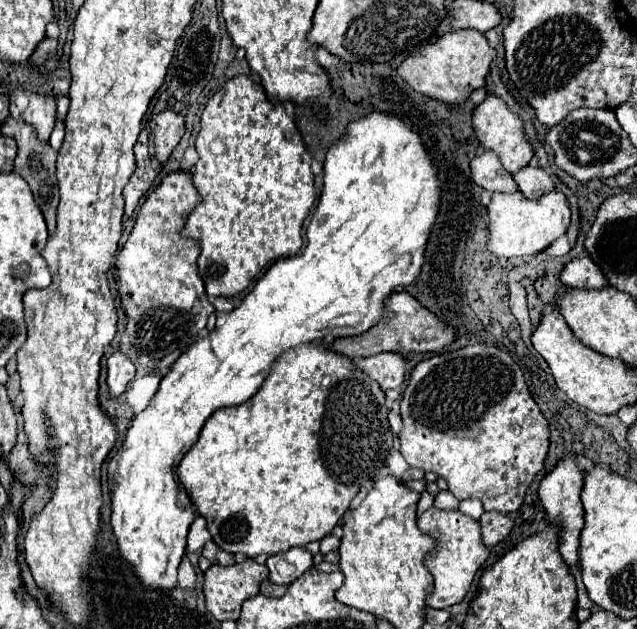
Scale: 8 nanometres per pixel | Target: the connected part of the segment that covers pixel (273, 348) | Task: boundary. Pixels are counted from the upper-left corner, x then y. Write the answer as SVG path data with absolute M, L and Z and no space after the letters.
M371 112L351 122L347 134L327 152L323 180L325 194L321 192L319 206L307 228L309 244L303 254L277 260L257 280L239 308L217 316L215 330L191 344L175 360L149 406L133 418L123 446L109 462L109 524L119 554L131 564L133 574L145 590L173 590L177 586L177 568L185 554L189 526L195 520L193 502L177 482L177 466L197 442L205 420L223 406L247 402L261 388L271 364L281 352L325 336L343 338L367 332L381 320L383 302L393 288L411 284L421 272L425 244L437 220L439 180L437 168L417 132L401 124L397 116L383 112Z

